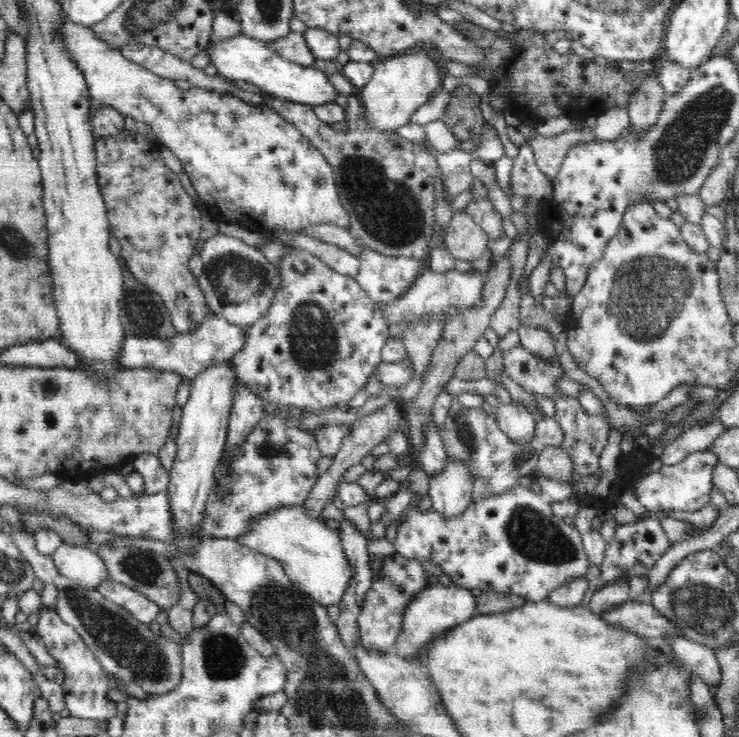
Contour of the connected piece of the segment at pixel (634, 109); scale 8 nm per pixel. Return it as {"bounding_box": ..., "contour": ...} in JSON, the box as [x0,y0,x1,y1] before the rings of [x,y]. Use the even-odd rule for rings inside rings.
{"bounding_box":[626,73,666,134],"contour":[[[649,73],[647,80],[642,82],[640,86],[641,88],[640,91],[637,91],[636,98],[634,98],[626,108],[630,119],[629,130],[633,132],[633,134],[642,134],[642,132],[646,132],[652,124],[658,122],[658,116],[661,114],[666,98],[666,92],[659,83],[659,79],[655,73]]]}

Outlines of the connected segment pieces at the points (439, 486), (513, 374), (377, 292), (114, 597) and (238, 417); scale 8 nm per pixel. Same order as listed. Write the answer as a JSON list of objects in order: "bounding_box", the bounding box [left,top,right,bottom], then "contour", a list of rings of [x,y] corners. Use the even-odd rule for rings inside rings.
[{"bounding_box":[428,457,474,520],"contour":[[[449,457],[439,473],[429,476],[428,486],[432,507],[452,520],[470,506],[474,479],[466,462]]]},{"bounding_box":[502,343,566,401],"contour":[[[522,343],[509,348],[502,357],[504,372],[524,390],[553,401],[564,396],[558,393],[556,384],[566,372],[556,357],[546,361],[528,351]]]},{"bounding_box":[356,243,422,302],"contour":[[[363,243],[360,252],[360,270],[356,275],[356,282],[368,293],[368,296],[378,302],[390,302],[413,285],[415,278],[422,270],[421,259],[406,257],[386,256],[366,247]]]},{"bounding_box":[98,579,159,624],"contour":[[[109,579],[98,587],[98,592],[117,605],[123,606],[142,624],[152,624],[158,616],[159,606],[136,588],[132,589]]]},{"bounding_box":[223,383,265,456],"contour":[[[240,383],[238,394],[233,398],[229,416],[225,447],[223,448],[225,456],[242,448],[242,444],[246,442],[252,428],[265,415],[261,400],[262,398]]]}]

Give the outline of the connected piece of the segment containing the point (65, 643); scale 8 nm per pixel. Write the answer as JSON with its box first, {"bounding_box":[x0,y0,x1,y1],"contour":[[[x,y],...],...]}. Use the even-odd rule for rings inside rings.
{"bounding_box":[34,606,120,720],"contour":[[[43,606],[38,609],[38,612],[39,621],[34,629],[44,641],[48,653],[65,670],[65,677],[61,683],[64,692],[65,713],[68,716],[94,720],[109,720],[111,717],[116,716],[118,713],[117,703],[108,697],[108,690],[113,687],[120,688],[120,686],[114,685],[112,679],[106,677],[106,670],[96,661],[96,657],[86,647],[83,638],[73,626],[64,622],[55,610]]]}

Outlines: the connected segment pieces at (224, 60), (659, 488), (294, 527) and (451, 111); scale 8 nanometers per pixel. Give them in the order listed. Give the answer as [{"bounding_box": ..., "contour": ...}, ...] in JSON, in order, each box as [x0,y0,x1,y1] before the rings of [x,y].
[{"bounding_box":[209,33,338,108],"contour":[[[241,33],[209,46],[211,64],[218,69],[217,75],[222,75],[226,79],[244,80],[260,87],[263,94],[306,104],[313,108],[326,102],[336,102],[338,91],[329,82],[329,78],[324,76],[324,72],[312,66],[301,66],[281,58],[269,48],[267,42],[249,38]]]},{"bounding_box":[592,447,719,512],"contour":[[[626,447],[618,462],[617,477],[610,499],[602,501],[594,498],[592,505],[597,509],[597,512],[609,509],[614,502],[620,500],[618,497],[625,487],[630,491],[633,490],[633,494],[647,511],[696,512],[710,502],[710,491],[713,487],[712,471],[719,461],[712,450],[690,453],[680,464],[662,465],[656,472],[644,473],[643,468],[649,460],[654,458],[655,456],[642,447]]]},{"bounding_box":[239,504,352,608],"contour":[[[303,504],[266,511],[250,524],[250,534],[242,536],[239,542],[256,553],[280,562],[286,570],[286,577],[292,580],[298,590],[326,608],[334,603],[339,604],[348,588],[352,566],[344,555],[339,534],[330,530],[323,520],[313,518]]]},{"bounding_box":[442,85,485,142],"contour":[[[468,85],[456,86],[453,94],[442,120],[456,138],[475,142],[485,124],[480,109],[481,98]]]}]

